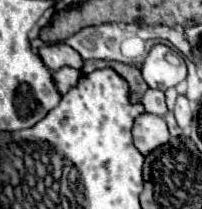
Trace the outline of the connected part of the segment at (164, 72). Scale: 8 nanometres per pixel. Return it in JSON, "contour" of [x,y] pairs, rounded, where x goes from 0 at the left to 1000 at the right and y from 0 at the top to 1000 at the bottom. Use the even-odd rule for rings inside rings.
{"contour":[[[762,215],[703,311],[703,368],[752,426],[822,435],[921,378],[911,273],[832,215]]]}

